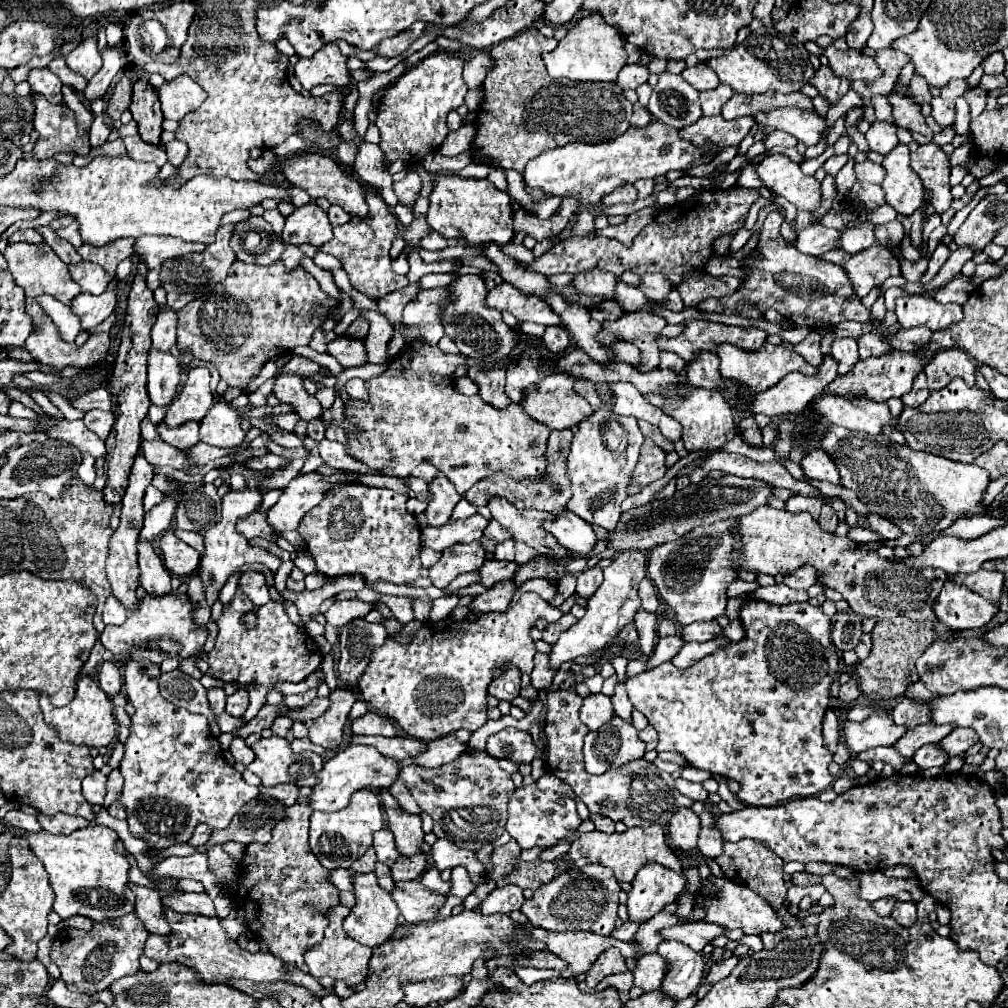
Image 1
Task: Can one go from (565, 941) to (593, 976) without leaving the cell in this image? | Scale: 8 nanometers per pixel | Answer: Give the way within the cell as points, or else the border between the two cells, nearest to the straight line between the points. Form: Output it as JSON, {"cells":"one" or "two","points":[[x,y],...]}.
{"cells":"two","points":[[586,973],[604,950],[613,947],[620,949],[623,959],[626,961],[628,971]]}

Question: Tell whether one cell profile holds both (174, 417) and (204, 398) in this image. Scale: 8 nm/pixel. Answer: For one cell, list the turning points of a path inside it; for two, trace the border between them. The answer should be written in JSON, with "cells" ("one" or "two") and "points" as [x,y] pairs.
{"cells":"one","points":[[198,406]]}

